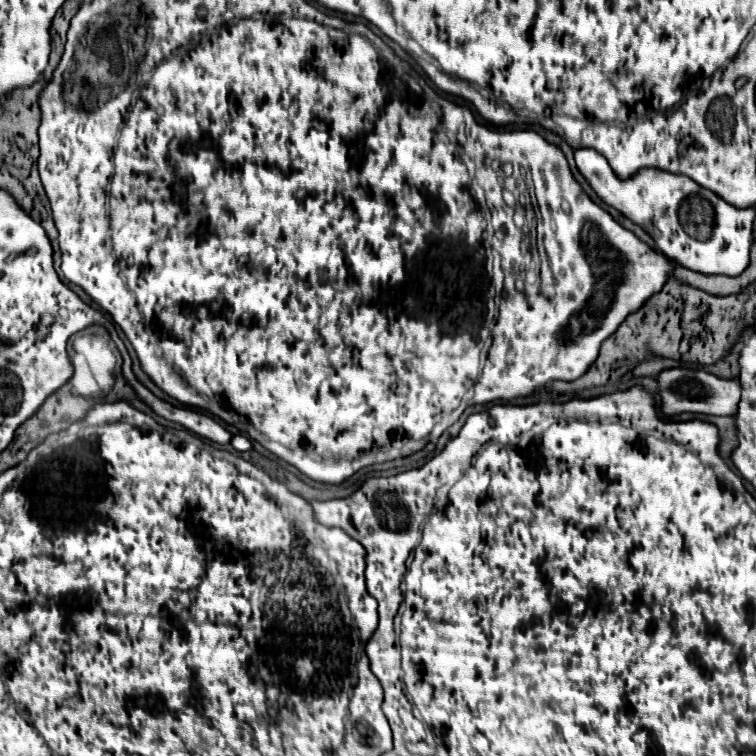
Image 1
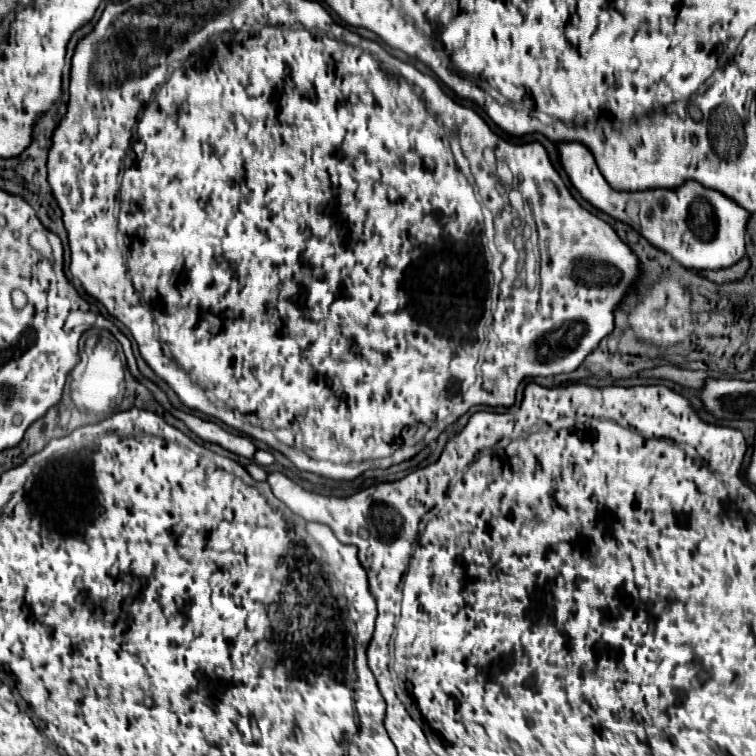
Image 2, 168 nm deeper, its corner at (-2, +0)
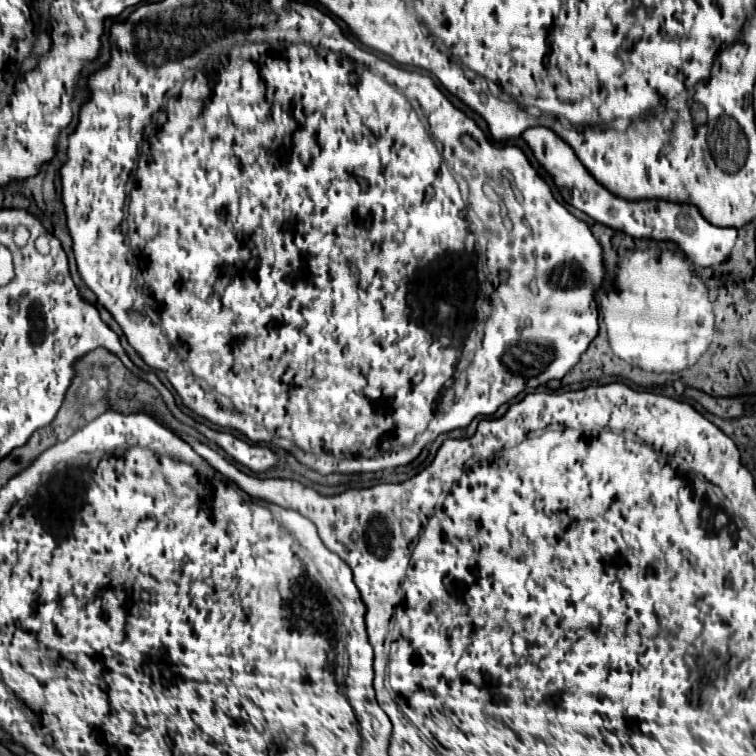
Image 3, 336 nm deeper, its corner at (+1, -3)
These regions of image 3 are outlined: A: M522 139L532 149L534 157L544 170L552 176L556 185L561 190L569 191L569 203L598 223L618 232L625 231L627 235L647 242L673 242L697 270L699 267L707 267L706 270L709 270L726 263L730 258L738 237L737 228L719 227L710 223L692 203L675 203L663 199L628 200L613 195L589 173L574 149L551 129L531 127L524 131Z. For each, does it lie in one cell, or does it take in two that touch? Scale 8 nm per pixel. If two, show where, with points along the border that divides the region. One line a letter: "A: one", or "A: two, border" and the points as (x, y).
A: one

